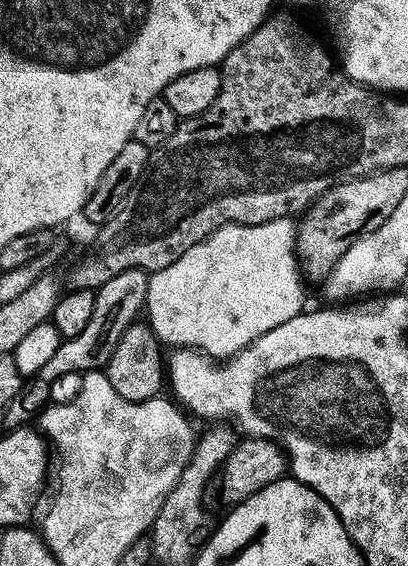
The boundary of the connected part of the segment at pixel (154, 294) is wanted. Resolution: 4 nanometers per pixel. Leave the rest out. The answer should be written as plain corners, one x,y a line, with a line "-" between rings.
277,218
255,226
222,226
200,244
188,248
180,260
150,274
145,313
159,343
170,348
193,348
215,360
238,354
272,328
303,313
302,282
296,253
296,226
290,218

